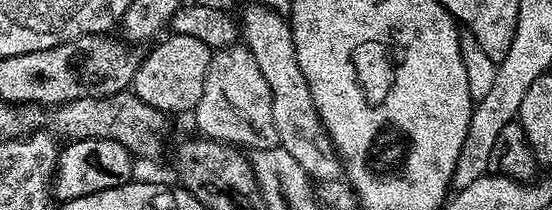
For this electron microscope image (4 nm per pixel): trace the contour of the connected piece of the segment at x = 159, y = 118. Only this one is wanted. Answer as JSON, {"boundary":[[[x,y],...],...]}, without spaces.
{"boundary":[[[131,90],[115,92],[113,96],[84,96],[68,104],[59,105],[52,116],[51,131],[69,141],[85,140],[97,136],[103,140],[117,140],[126,146],[133,157],[156,156],[164,148],[164,135],[168,132],[169,117],[154,106],[142,102]]]}

